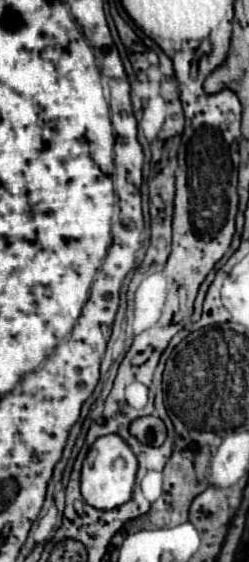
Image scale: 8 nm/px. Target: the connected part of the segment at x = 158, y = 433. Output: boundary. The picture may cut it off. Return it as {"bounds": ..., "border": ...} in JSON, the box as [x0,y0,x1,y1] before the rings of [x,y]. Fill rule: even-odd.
{"bounds":[130,415,166,445],"border":[[[148,415],[148,417],[138,417],[130,423],[130,433],[144,445],[162,445],[166,439],[166,427],[160,417]]]}

